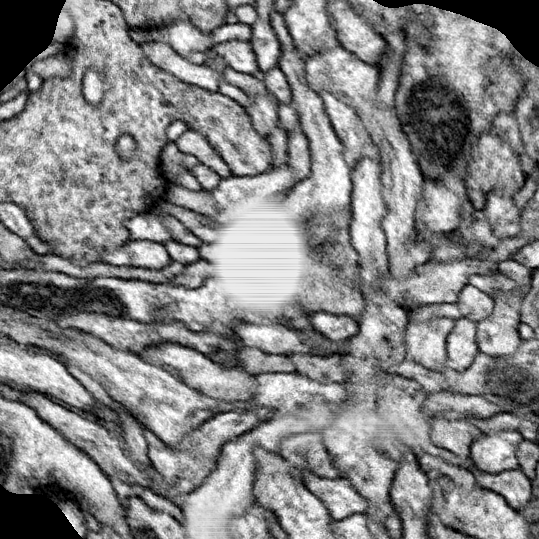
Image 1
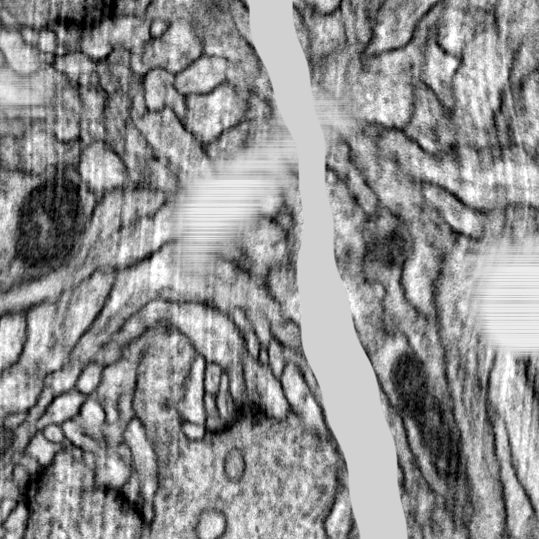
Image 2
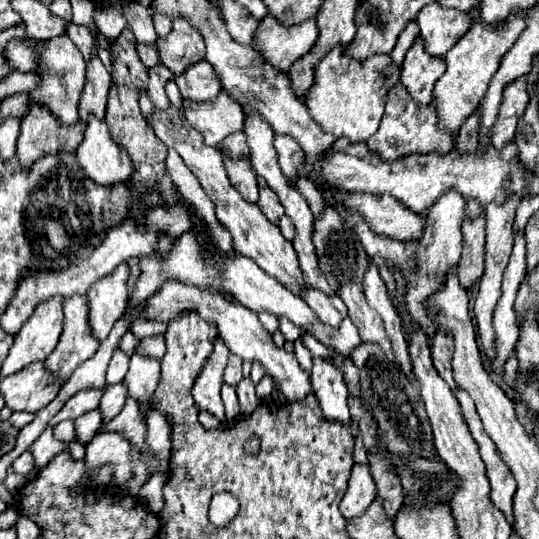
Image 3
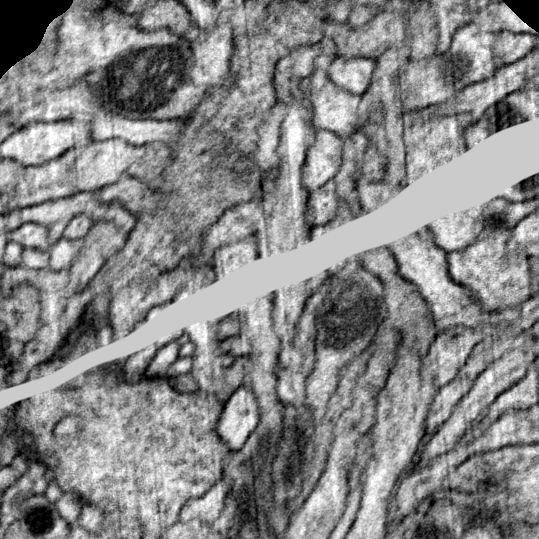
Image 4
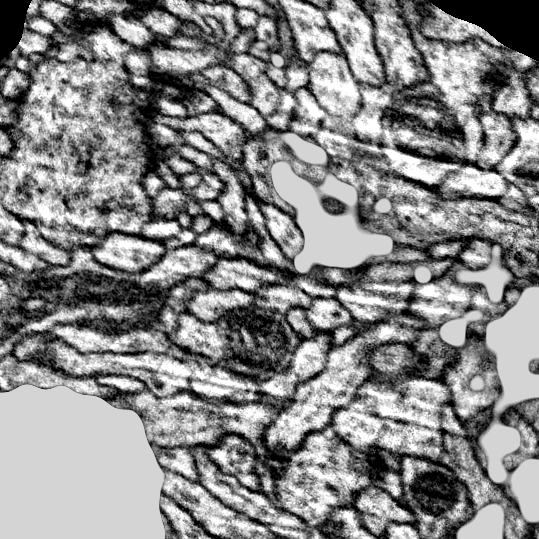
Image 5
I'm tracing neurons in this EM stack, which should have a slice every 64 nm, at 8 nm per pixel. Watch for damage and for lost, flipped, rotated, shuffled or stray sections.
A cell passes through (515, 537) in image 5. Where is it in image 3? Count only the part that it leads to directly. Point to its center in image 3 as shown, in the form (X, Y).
(337, 17)

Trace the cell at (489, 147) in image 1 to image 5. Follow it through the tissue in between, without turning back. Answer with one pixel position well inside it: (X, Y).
(499, 136)

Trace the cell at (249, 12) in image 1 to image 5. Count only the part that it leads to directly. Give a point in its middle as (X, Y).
(246, 18)

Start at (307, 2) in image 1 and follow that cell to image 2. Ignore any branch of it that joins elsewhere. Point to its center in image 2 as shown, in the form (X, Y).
(15, 393)

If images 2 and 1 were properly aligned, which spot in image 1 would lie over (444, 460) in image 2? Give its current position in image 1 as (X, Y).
(27, 292)

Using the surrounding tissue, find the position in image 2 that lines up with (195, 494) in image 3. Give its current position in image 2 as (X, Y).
(182, 508)

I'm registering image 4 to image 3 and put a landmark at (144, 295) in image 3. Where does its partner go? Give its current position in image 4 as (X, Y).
(145, 185)

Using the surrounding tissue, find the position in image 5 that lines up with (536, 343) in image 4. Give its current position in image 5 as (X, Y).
(248, 538)

